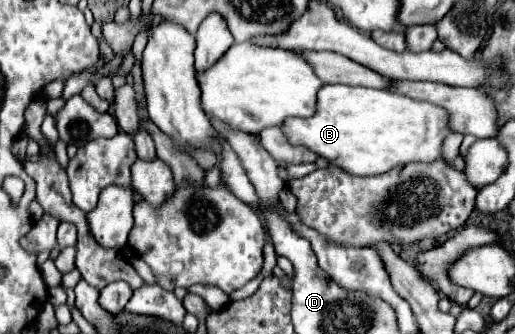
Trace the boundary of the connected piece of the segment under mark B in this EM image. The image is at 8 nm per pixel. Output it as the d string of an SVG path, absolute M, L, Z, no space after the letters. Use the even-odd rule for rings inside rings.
M342 84L322 86L318 90L316 112L310 118L284 120L280 128L290 144L310 148L332 166L354 176L382 174L414 160L432 162L440 158L442 140L450 132L446 128L446 112L434 104L398 96L388 90Z

